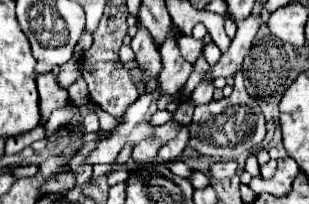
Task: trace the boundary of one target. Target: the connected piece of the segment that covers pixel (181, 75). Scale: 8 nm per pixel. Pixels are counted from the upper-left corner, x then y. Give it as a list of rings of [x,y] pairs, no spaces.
[[[173,24],[172,36],[168,36],[161,48],[161,56],[163,56],[163,70],[161,70],[161,86],[163,86],[163,94],[171,94],[175,96],[177,90],[187,82],[193,64],[189,64],[187,60],[183,60],[179,54],[179,48],[175,40],[175,36],[179,35],[179,29]]]

